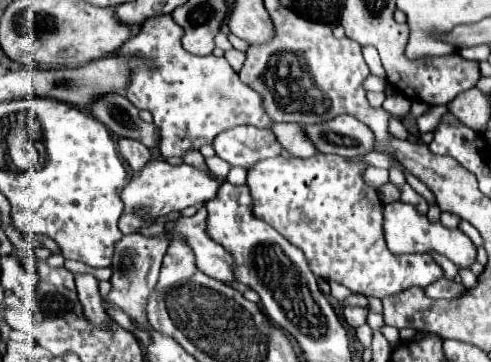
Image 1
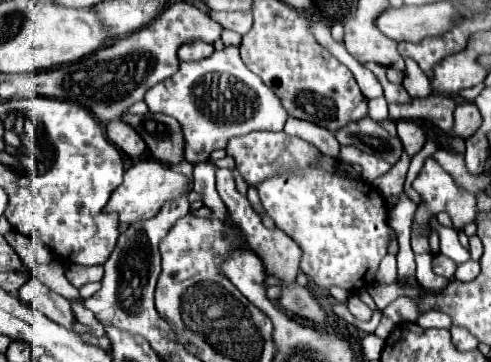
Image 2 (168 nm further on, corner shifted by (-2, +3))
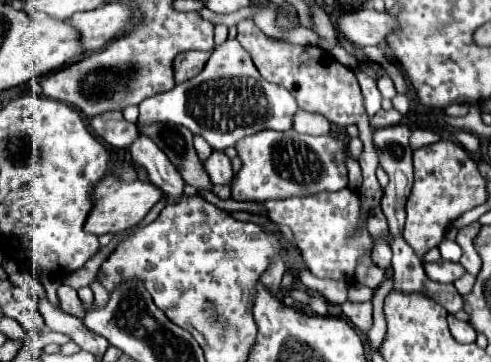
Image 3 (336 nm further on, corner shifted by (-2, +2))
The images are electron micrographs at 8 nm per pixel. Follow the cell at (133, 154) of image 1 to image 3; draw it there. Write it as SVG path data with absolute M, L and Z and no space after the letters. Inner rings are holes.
M104 112L102 116L94 116L94 118L90 118L90 126L106 144L110 144L114 148L128 148L138 138L138 126L124 120L122 112Z

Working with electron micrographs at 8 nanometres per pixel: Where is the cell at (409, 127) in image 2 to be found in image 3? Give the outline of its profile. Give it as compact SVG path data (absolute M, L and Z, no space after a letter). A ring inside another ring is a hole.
M414 130L412 136L410 136L410 140L412 140L412 150L418 150L422 146L428 146L428 144L438 142L440 136L434 134L434 132L428 132L428 130Z

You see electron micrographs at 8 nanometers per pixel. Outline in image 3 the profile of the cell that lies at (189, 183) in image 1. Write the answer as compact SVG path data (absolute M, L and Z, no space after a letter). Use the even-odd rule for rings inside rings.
M106 174L106 178L92 188L90 200L92 200L92 210L90 210L90 216L86 218L84 230L96 236L102 236L102 234L116 234L136 226L148 214L148 210L160 200L160 190L152 186L152 182L142 182L142 180L122 182L116 176Z

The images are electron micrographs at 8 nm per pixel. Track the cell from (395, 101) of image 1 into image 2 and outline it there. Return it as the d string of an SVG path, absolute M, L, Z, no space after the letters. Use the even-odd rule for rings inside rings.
M430 95L426 99L414 99L410 103L390 103L390 119L430 119L440 129L452 129L452 113L456 109L454 99L444 95Z

